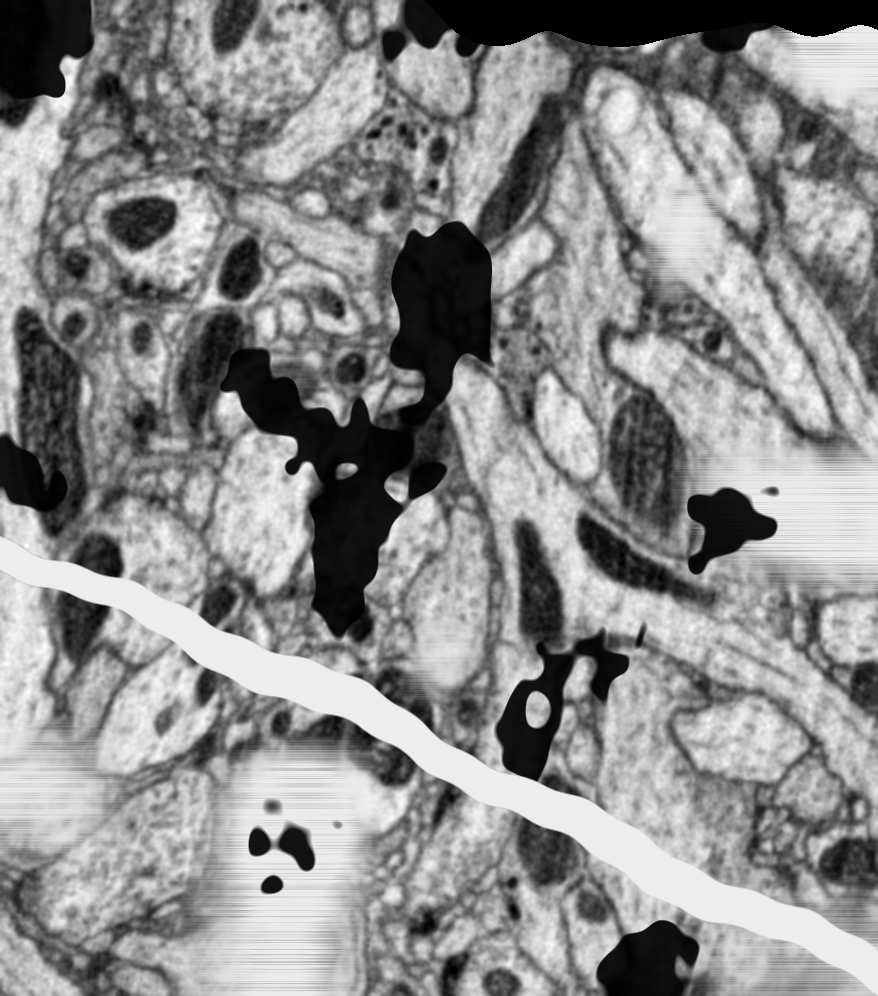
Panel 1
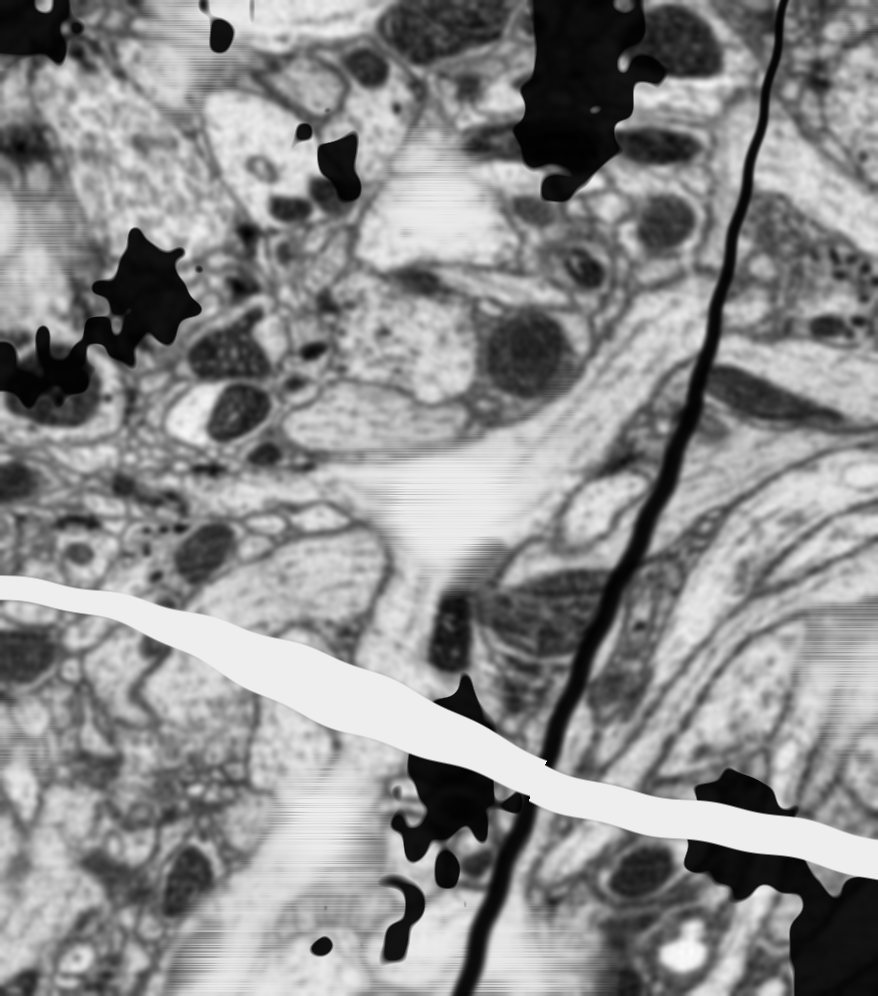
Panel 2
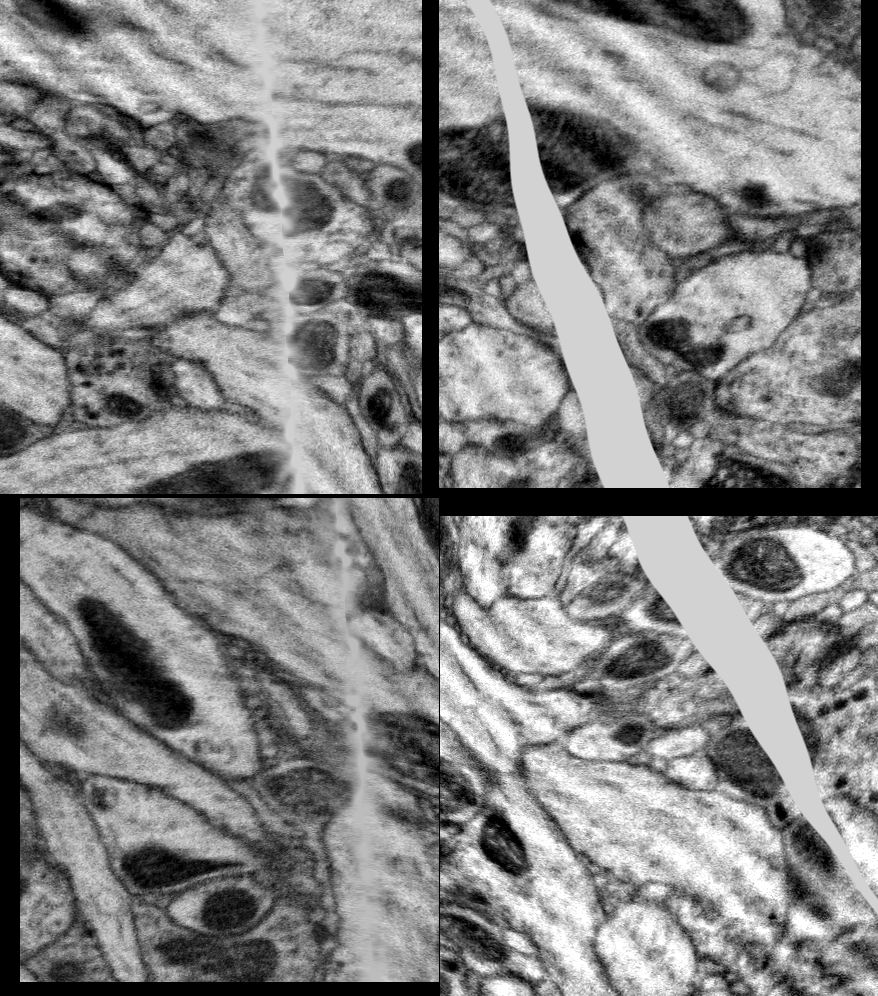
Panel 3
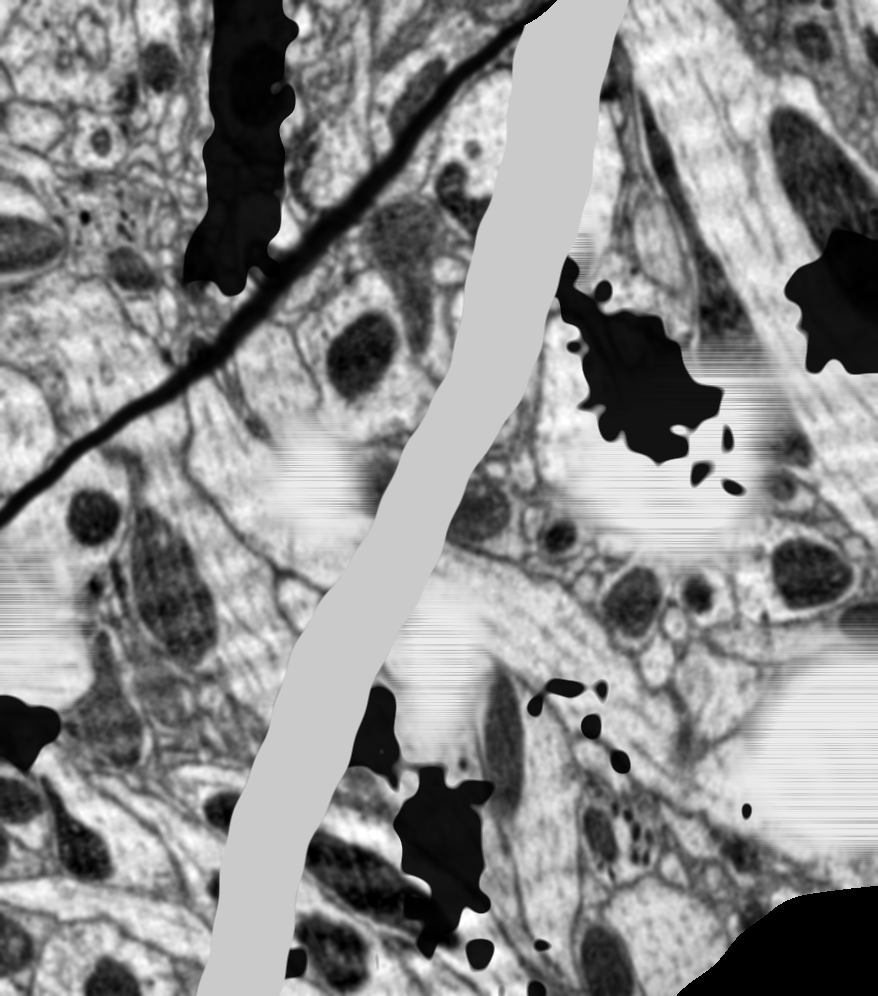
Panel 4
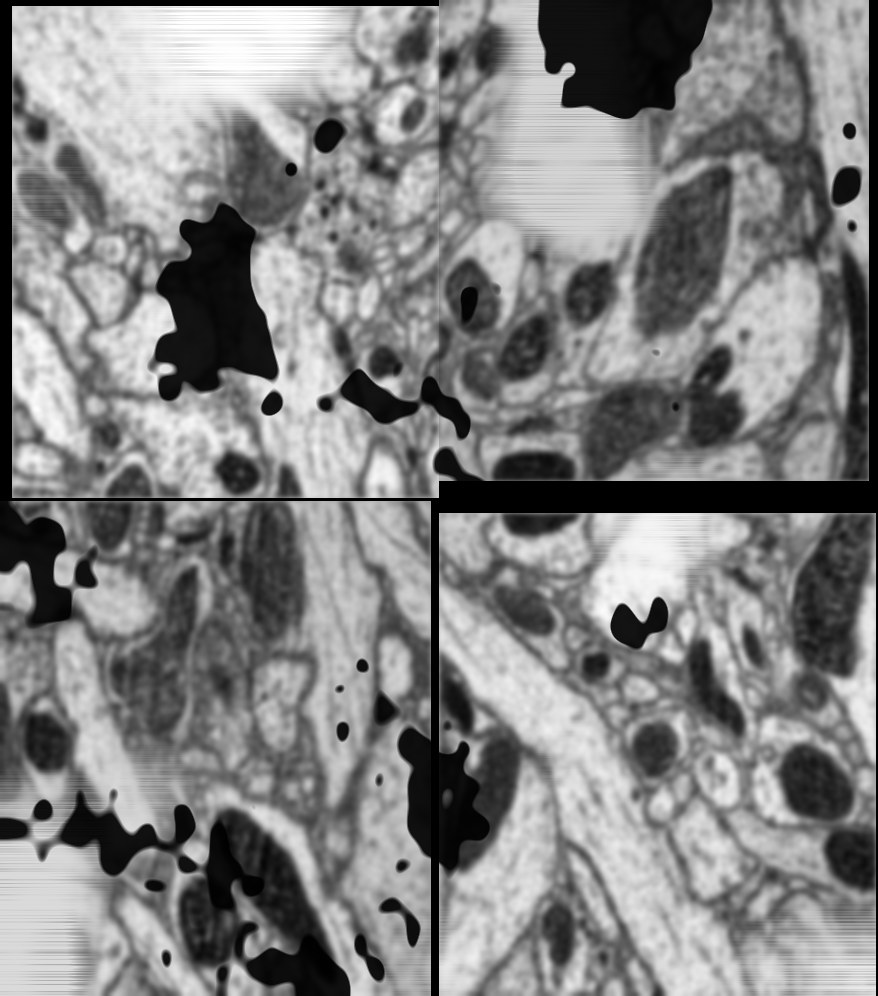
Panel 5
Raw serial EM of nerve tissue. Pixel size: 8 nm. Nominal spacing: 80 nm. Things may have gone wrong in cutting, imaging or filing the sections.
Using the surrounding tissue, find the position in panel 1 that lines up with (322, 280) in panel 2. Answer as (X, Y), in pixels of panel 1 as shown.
(287, 611)

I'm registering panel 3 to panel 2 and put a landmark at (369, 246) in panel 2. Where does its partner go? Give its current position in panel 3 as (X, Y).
(547, 416)

